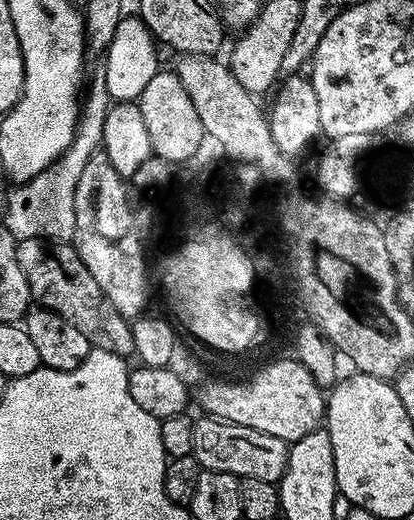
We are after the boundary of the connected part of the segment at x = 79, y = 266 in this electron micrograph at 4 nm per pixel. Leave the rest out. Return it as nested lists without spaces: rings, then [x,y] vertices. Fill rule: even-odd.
[[[33,238],[20,241],[17,249],[19,263],[40,307],[55,310],[65,316],[73,328],[78,328],[90,340],[94,349],[120,356],[132,353],[131,322],[110,302],[101,284],[93,280],[93,272],[85,268],[85,260],[81,260],[74,245],[66,241],[52,241],[48,244],[42,238]]]

